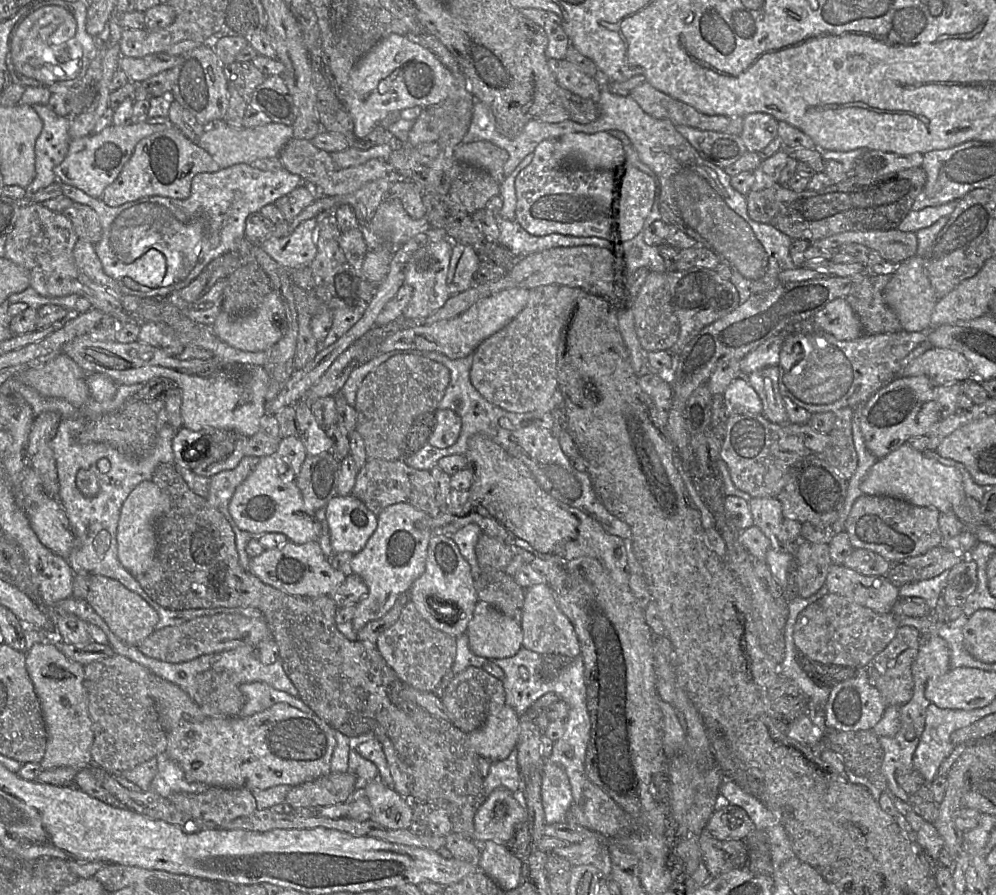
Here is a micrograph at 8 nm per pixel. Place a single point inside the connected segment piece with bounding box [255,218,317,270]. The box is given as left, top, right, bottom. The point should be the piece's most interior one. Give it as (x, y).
(298, 249)

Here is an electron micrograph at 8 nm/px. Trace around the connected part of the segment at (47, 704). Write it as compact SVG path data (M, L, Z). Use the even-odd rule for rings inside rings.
M49 642L34 644L25 656L25 666L39 700L47 732L46 750L40 762L42 770L71 767L81 771L90 767L93 730L88 696L83 686L83 666L68 660Z

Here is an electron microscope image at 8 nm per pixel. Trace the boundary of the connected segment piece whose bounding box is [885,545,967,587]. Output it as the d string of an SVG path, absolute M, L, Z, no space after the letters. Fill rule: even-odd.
M940 545L925 554L891 562L885 576L892 584L901 587L934 578L943 571L950 570L964 557L967 556L949 551Z

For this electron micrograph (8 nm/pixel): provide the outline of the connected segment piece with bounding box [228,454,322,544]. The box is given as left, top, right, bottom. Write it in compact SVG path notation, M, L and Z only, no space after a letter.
M275 454L260 458L252 473L236 489L228 508L237 527L254 537L281 533L294 544L305 544L318 541L322 533L322 525L315 514L305 510L296 482L284 481L278 476Z

